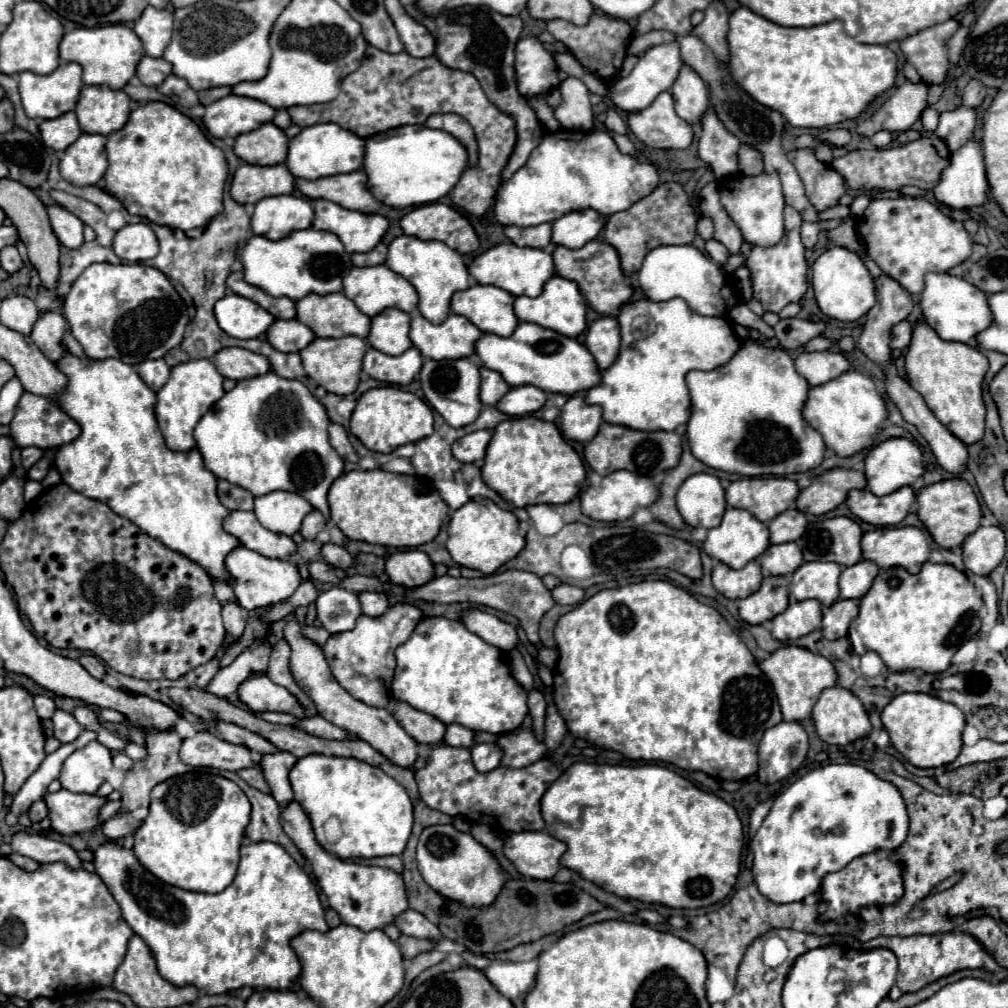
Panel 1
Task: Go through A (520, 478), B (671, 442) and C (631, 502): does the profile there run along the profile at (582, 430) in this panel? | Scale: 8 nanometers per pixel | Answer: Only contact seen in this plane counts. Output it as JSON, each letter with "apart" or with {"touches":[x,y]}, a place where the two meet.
{"A":{"touches":[561,432]},"B":{"touches":[596,433]},"C":"apart"}

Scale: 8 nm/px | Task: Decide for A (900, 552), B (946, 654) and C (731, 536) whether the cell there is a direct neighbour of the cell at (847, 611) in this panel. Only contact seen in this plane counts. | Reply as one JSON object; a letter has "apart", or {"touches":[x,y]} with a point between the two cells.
{"A":"apart","B":{"touches":[854,618]},"C":"apart"}

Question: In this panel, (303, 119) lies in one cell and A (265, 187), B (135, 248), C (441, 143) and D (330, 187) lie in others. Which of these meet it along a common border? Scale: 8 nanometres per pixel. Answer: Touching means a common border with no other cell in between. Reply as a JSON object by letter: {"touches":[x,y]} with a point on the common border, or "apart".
{"A":"apart","B":"apart","C":{"touches":[395,127]},"D":"apart"}

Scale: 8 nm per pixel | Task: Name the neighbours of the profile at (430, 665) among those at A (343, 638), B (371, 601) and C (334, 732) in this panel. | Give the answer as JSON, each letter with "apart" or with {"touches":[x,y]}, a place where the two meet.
{"A":{"touches":[395,659]},"B":"apart","C":"apart"}

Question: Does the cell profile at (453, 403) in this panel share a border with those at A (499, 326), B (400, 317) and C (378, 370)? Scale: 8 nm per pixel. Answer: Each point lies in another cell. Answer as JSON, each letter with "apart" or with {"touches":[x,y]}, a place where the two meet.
{"A":"apart","B":"apart","C":{"touches":[420,368]}}

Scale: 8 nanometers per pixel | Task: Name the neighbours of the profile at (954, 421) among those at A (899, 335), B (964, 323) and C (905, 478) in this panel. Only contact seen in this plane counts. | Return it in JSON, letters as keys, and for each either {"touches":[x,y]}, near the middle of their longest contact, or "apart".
{"A":{"touches":[910,340]},"B":{"touches":[940,337]},"C":"apart"}

